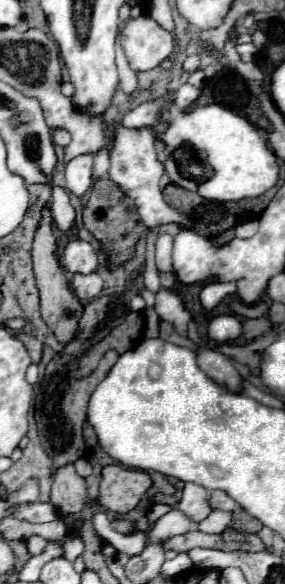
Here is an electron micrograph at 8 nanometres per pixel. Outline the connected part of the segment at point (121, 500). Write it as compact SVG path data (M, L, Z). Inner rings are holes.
M112 464L112 476L108 476L108 492L102 492L102 506L124 514L138 506L142 496L152 486L152 480L142 470L128 470Z

